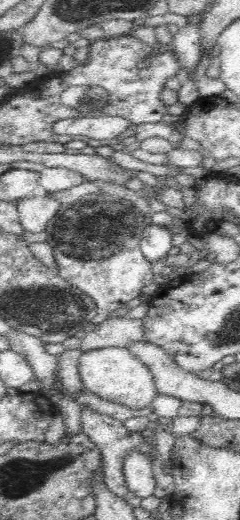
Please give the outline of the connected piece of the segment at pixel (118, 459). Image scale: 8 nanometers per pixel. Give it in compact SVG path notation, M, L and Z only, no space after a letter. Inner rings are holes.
M84 408L80 420L82 423L82 431L89 436L90 441L93 441L93 444L101 453L102 472L104 473L107 487L109 487L115 495L125 498L128 491L124 476L125 461L129 459L129 455L131 455L133 451L137 451L153 462L157 454L155 439L152 438L153 444L150 444L141 432L133 432L129 430L122 421L117 421L103 413L97 413L91 408Z

